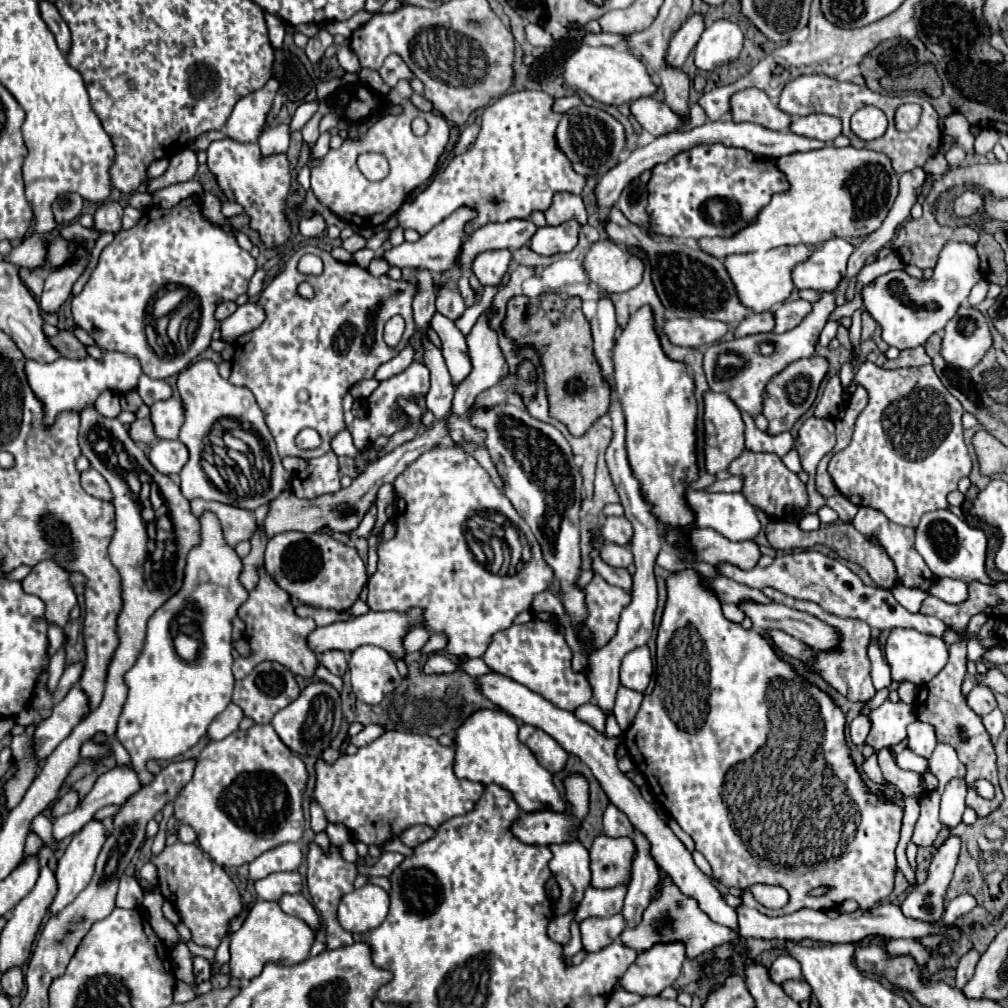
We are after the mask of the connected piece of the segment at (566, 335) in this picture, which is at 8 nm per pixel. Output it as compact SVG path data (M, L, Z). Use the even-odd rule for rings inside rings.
M540 294L536 298L514 296L506 306L506 318L502 322L504 334L514 344L532 346L540 354L550 416L562 422L572 436L582 436L610 406L610 388L594 358L590 324L580 304L580 298L562 300L558 294Z

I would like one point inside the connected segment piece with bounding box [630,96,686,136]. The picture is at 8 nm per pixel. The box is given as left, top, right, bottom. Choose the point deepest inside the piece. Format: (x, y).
(656, 117)

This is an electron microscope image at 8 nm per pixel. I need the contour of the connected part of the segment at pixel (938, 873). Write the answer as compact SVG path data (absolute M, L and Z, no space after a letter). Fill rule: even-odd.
M950 836L934 854L928 876L922 884L912 886L904 902L900 904L900 910L904 916L924 922L940 922L946 908L946 892L954 874L954 866L958 862L960 852L960 840Z

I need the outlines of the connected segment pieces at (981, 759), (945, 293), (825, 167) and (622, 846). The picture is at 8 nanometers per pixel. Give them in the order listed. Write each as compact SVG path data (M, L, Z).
M966 638L952 644L948 648L948 652L950 652L948 664L928 684L920 686L918 698L916 698L916 718L920 722L931 724L934 727L937 742L950 744L968 770L984 770L982 764L988 760L986 754L990 750L990 734L986 732L980 716L968 708L966 698L960 690L960 686L966 678L964 644L966 644Z
M948 242L940 250L932 278L914 280L904 270L880 276L864 288L864 308L882 326L882 338L890 346L896 346L898 350L922 346L934 332L942 330L948 324L948 320L952 320L960 302L968 298L970 288L980 282L978 264L980 260L972 244Z
M826 146L812 152L780 156L776 166L790 184L788 192L772 196L770 204L760 210L760 216L756 216L748 228L736 232L736 236L700 238L700 250L716 258L726 258L730 254L748 254L776 246L816 246L834 236L868 236L880 228L898 196L898 176L892 170L888 156L866 148Z
M598 836L590 850L592 858L592 886L606 890L628 884L632 876L634 844L630 838Z

